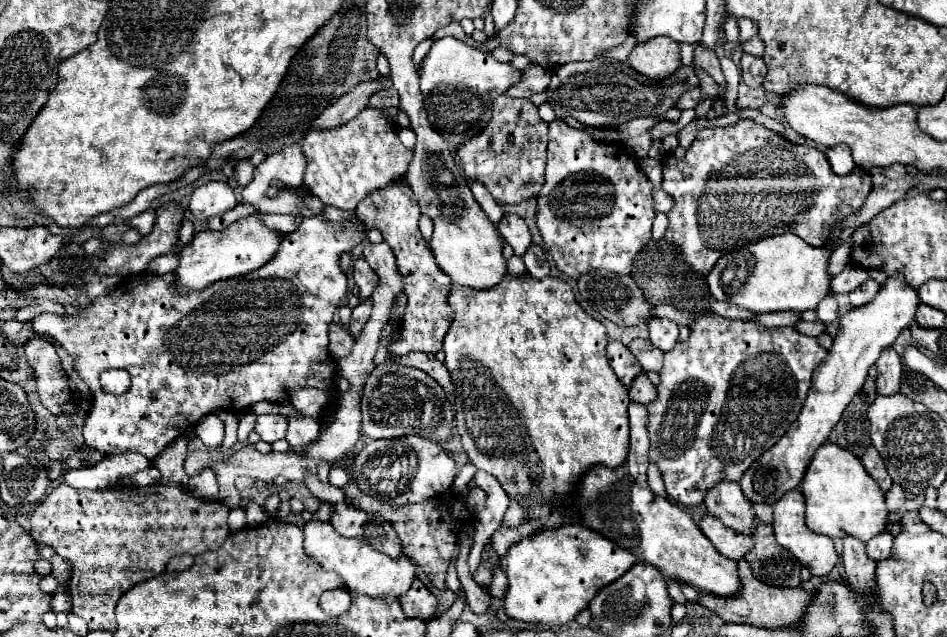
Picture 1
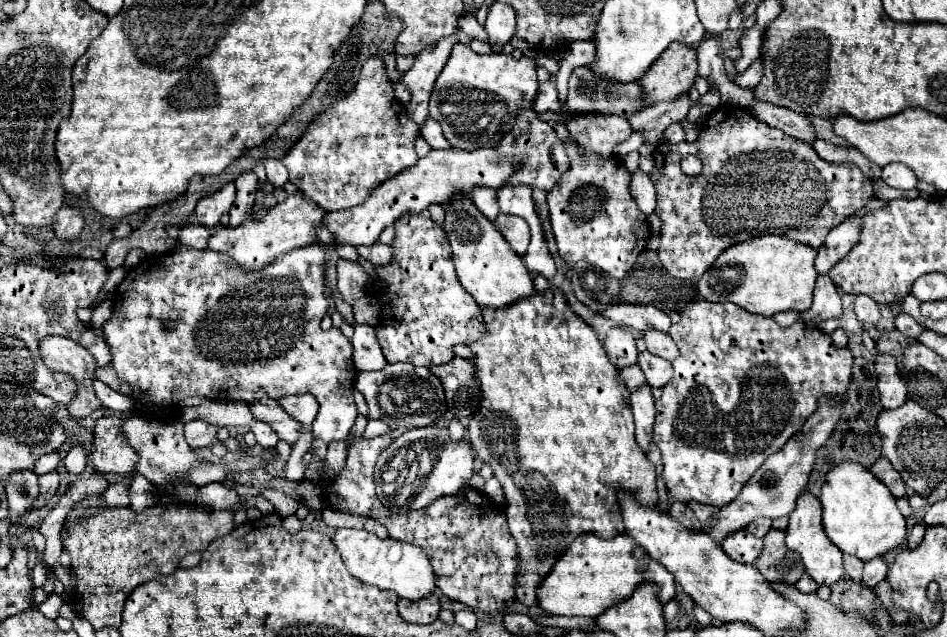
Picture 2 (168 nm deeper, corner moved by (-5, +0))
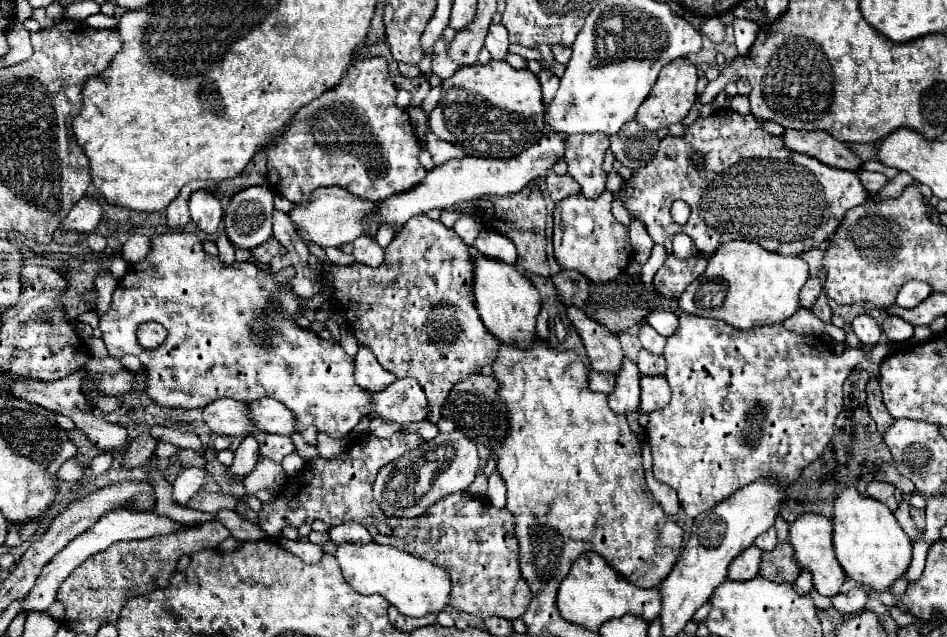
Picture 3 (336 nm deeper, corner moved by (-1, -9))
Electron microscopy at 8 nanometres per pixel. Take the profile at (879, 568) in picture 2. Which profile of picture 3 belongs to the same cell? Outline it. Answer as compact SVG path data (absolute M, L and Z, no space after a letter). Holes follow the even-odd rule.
M857 586L853 590L849 590L847 594L837 594L833 596L833 608L837 608L839 612L843 614L855 614L855 612L861 612L865 608L865 602L867 602L869 594L863 586Z

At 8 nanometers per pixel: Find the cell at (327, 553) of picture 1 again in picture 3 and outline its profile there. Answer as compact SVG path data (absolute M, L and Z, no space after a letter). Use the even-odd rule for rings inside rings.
M371 542L365 546L341 544L335 556L349 586L353 586L361 594L381 594L405 616L419 618L429 612L441 612L449 602L451 582L447 572L441 572L439 566L415 558L413 554Z

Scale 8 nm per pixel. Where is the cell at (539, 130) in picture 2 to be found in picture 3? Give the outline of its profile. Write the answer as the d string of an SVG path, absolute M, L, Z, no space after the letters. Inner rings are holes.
M549 174L549 180L547 180L547 190L549 190L549 196L553 202L559 202L563 200L565 196L571 196L571 194L577 194L581 192L581 186L569 176L557 176L557 174Z

